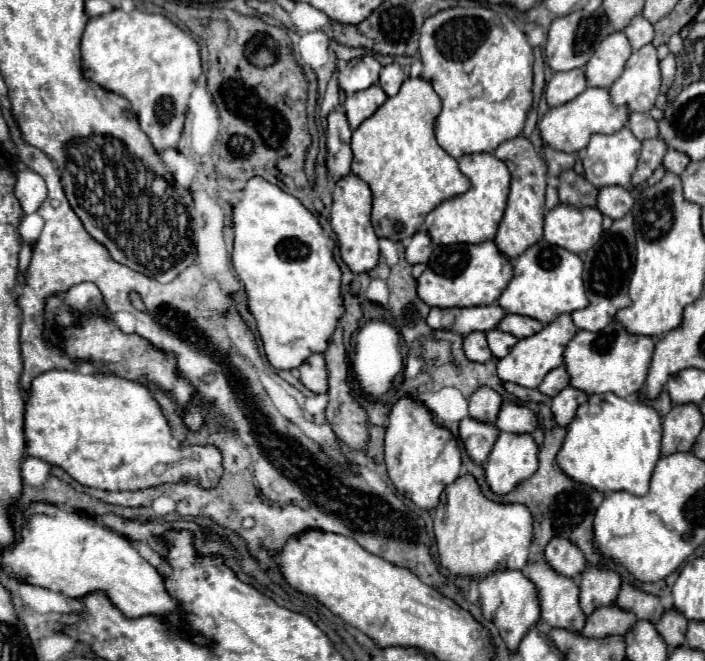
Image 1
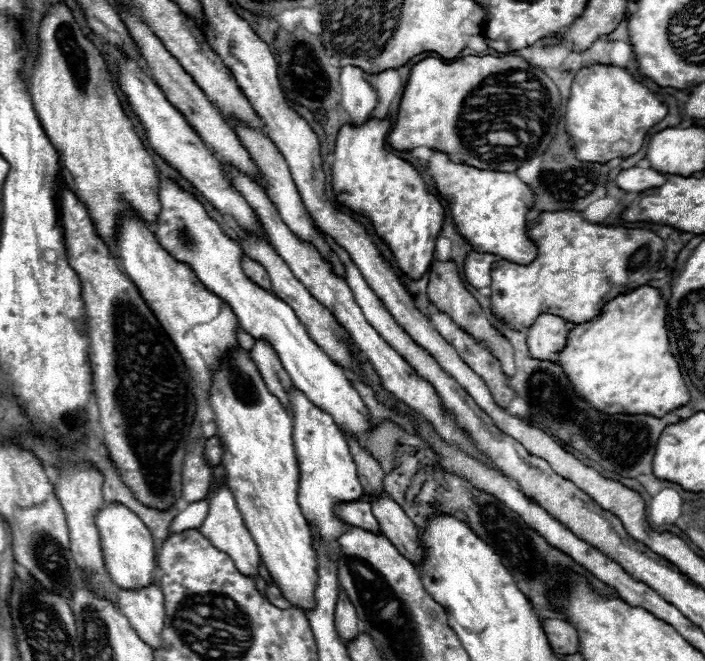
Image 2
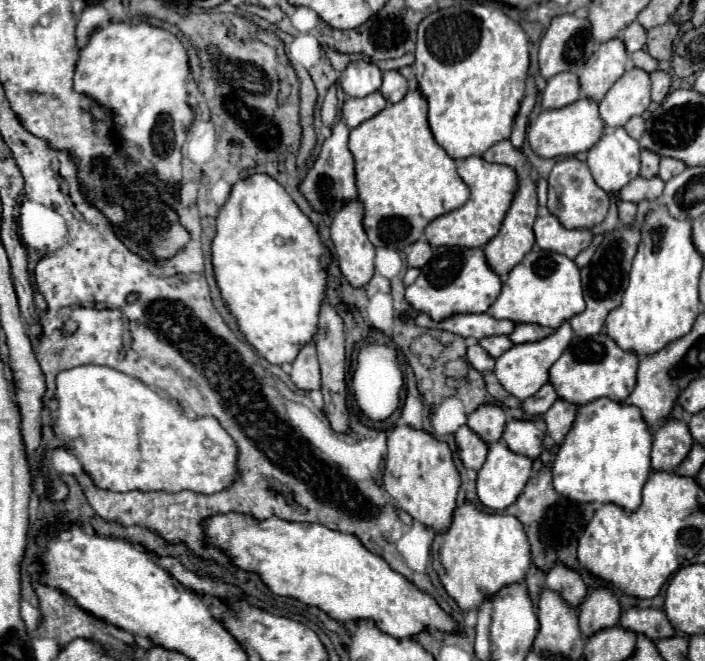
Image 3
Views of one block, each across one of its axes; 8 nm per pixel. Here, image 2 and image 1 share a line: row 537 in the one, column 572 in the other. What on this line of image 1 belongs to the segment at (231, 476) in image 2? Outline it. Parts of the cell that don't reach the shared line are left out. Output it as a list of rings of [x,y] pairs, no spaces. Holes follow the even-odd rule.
[[[546,240],[536,242],[514,260],[514,278],[502,292],[498,304],[506,312],[532,316],[542,324],[550,324],[562,312],[574,312],[588,306],[582,282],[582,258],[566,248],[556,248]]]

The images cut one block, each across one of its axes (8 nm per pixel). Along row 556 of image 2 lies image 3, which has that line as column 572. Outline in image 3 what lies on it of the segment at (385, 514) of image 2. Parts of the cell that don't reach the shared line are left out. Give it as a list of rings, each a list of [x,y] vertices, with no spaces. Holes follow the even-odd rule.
[[[556,400],[552,408],[544,414],[546,434],[554,440],[554,444],[560,444],[564,440],[574,422],[574,416],[576,416],[576,406],[564,404],[564,400]]]

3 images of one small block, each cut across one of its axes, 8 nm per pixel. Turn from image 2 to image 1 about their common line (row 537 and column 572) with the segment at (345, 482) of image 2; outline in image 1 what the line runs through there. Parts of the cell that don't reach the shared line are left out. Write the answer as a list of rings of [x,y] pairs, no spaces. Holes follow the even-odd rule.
[[[560,314],[554,322],[546,324],[540,332],[518,340],[518,344],[510,350],[510,354],[506,358],[502,358],[498,362],[498,376],[504,382],[514,382],[526,388],[538,388],[540,382],[544,380],[544,376],[560,366],[560,356],[564,356],[564,344],[568,344],[568,340],[572,340],[572,336],[576,336],[578,328],[572,324],[572,316],[570,314]]]

